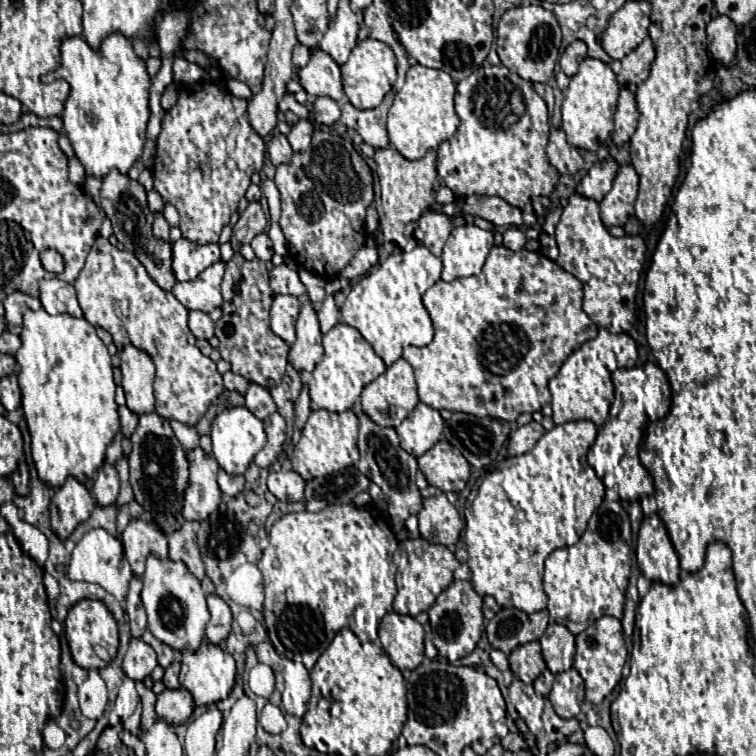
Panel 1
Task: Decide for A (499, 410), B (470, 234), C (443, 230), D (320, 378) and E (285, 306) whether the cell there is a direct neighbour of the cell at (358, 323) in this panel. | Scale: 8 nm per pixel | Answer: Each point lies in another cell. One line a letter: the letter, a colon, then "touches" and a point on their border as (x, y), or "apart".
A: touches (429, 318)
B: touches (442, 267)
C: touches (429, 250)
D: touches (366, 341)
E: apart

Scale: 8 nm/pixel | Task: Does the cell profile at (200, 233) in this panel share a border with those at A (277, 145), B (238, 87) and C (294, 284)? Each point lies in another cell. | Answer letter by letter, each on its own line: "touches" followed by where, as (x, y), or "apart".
A: touches (265, 150)
B: touches (231, 93)
C: apart

